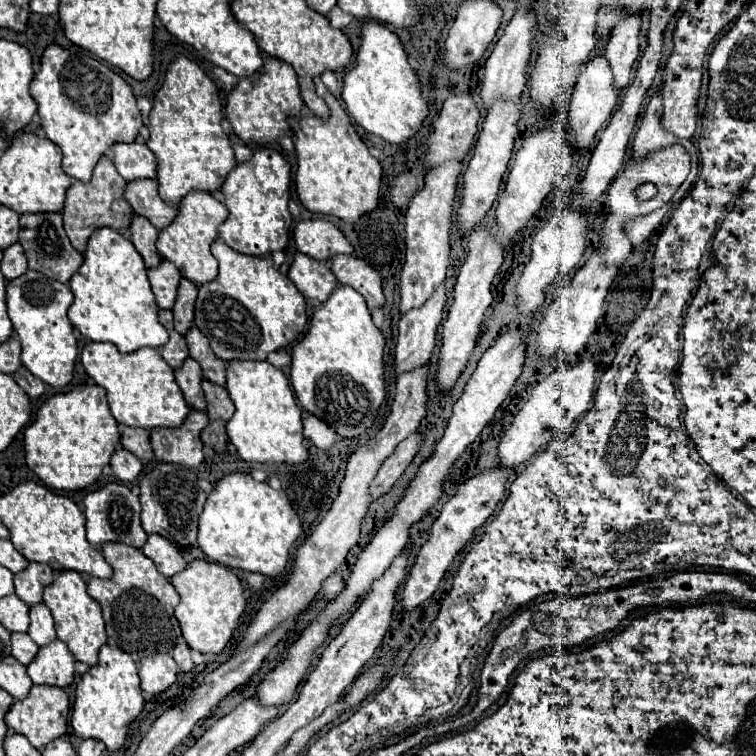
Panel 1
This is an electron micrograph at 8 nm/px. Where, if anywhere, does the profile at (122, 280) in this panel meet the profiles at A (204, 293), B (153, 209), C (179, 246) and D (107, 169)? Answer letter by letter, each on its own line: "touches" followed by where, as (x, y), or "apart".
A: apart
B: apart
C: apart
D: touches (100, 228)

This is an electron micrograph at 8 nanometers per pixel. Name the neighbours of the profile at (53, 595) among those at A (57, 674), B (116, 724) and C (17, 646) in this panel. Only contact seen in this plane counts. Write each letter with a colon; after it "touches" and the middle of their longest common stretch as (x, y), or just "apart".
A: touches (66, 647)
B: touches (97, 655)
C: apart

